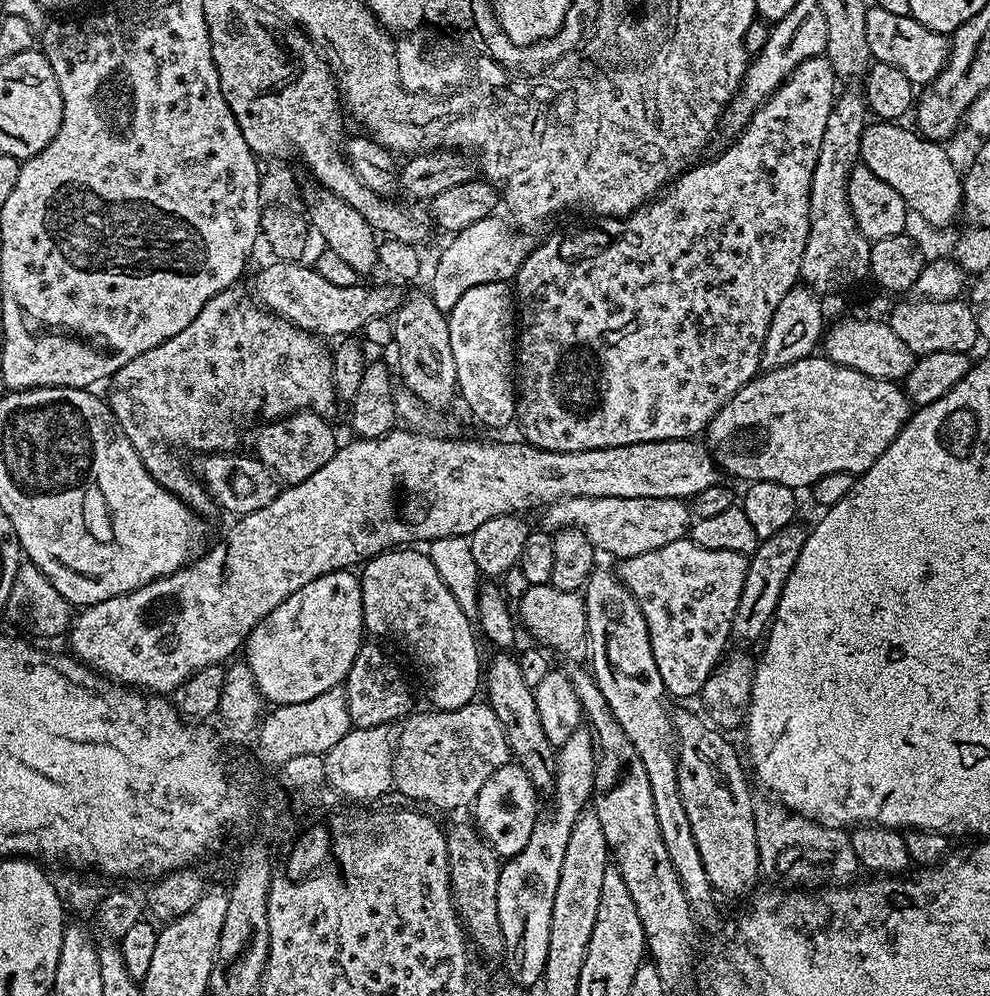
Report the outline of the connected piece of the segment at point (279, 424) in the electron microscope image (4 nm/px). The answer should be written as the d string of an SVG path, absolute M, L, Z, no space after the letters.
M305 410L261 423L261 428L256 432L254 455L285 485L302 482L310 478L310 474L322 470L322 466L326 466L326 462L334 458L338 441L328 422L318 413Z

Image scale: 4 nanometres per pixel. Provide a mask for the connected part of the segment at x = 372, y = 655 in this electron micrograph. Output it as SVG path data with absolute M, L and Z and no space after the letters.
M361 643L354 658L354 666L350 666L348 679L342 685L353 728L382 728L391 725L391 720L399 721L407 717L413 707L408 684L404 681L399 666L376 645L379 643L368 643Z

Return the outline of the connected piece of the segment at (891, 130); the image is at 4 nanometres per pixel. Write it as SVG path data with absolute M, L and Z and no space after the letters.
M868 122L862 130L859 163L864 164L886 186L894 186L904 200L909 213L921 216L928 224L944 228L952 224L962 212L964 185L961 169L956 169L950 153L943 143L926 140L911 127L900 128L896 122Z

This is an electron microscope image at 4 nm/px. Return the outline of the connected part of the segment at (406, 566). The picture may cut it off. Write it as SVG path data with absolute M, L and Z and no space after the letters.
M401 546L396 549L388 549L385 552L380 552L378 555L372 557L368 561L365 561L365 564L361 567L359 575L360 585L362 586L364 629L371 637L374 638L380 638L376 636L396 636L411 651L410 654L418 666L426 696L431 703L429 705L433 709L436 709L437 711L460 709L462 706L475 701L475 698L477 697L475 694L478 690L478 686L480 688L482 684L484 664L482 660L480 662L480 652L478 650L479 639L471 617L467 616L465 611L458 606L458 602L454 599L454 594L450 593L450 590L447 589L445 582L443 582L442 578L439 577L438 570L435 569L434 564L432 561L430 561L428 554L423 549L418 549L419 548L414 546Z

